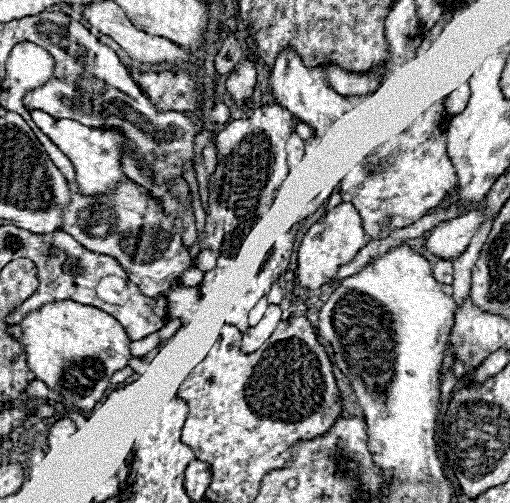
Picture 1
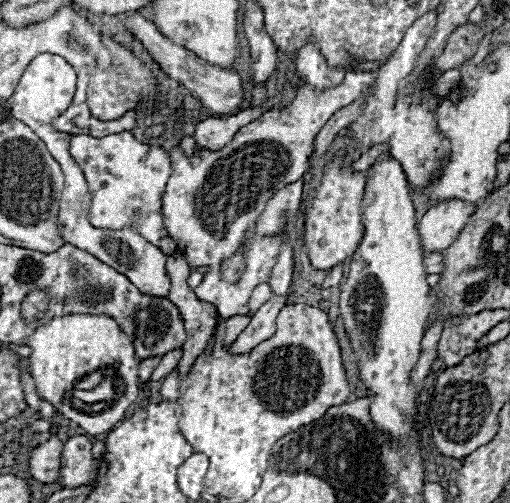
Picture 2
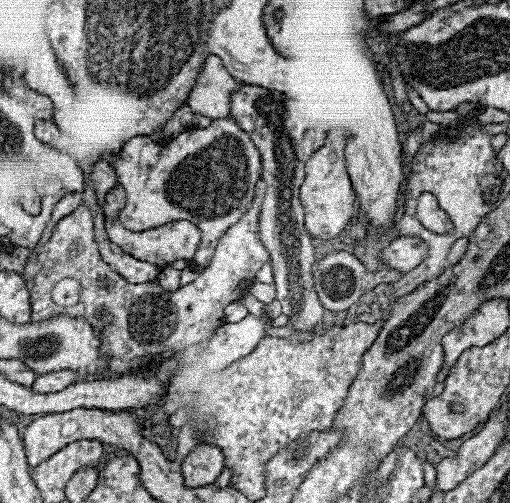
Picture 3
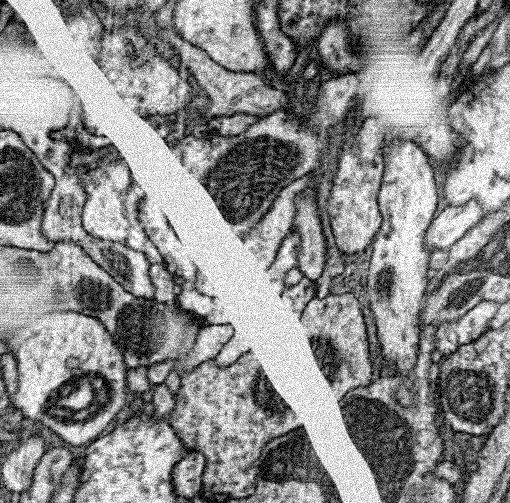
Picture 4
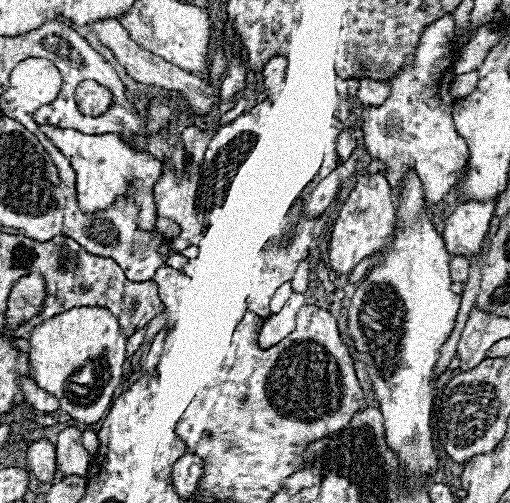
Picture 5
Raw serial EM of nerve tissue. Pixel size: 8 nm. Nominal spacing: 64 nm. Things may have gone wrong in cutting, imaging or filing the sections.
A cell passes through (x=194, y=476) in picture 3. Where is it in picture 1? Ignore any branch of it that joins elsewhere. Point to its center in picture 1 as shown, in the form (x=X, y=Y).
(x=198, y=477)

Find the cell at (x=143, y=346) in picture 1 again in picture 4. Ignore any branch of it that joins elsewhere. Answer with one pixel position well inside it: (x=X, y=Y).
(x=137, y=378)

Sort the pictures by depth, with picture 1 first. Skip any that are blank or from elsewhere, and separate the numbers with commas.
1, 5, 2, 4, 3

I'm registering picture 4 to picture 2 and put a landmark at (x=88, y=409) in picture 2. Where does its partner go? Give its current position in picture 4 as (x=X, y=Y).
(x=71, y=418)

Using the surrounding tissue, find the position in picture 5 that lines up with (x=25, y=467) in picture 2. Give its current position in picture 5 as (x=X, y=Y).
(x=19, y=459)

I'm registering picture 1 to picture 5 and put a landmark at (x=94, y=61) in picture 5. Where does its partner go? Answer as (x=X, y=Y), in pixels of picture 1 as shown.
(x=96, y=45)

